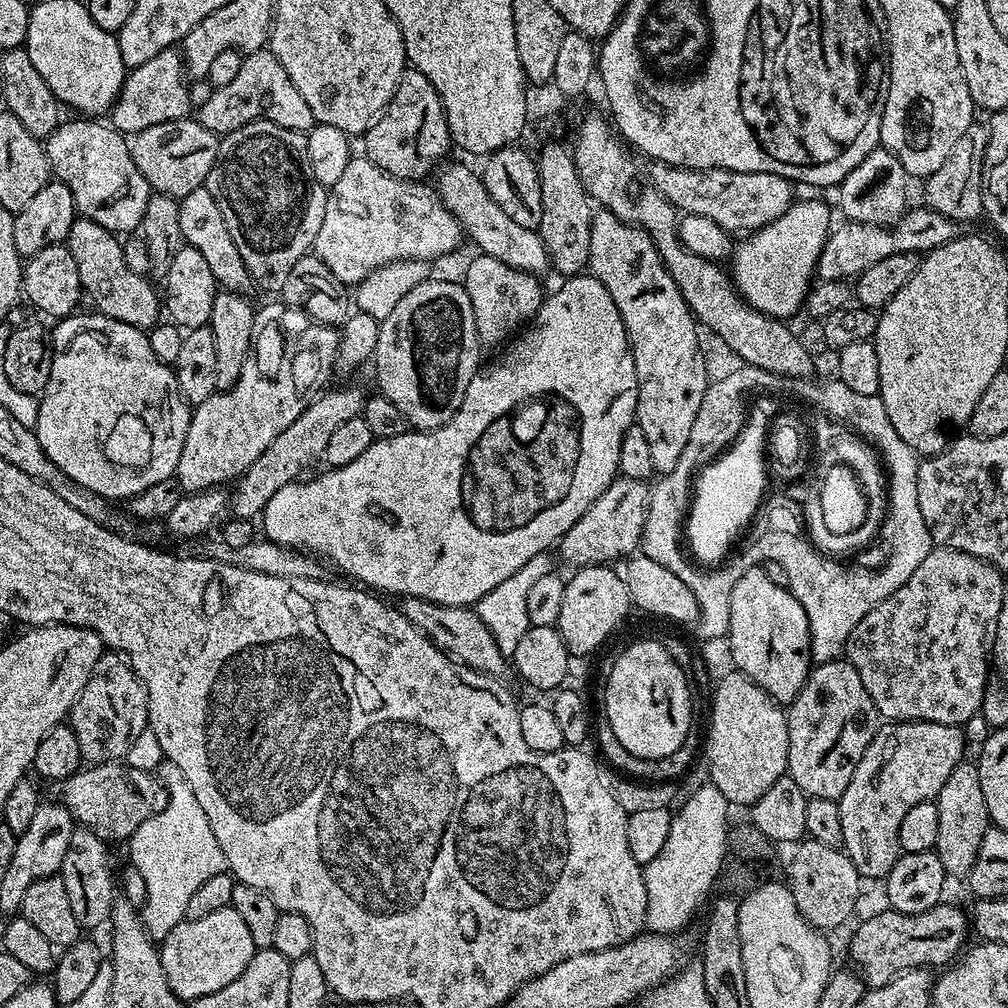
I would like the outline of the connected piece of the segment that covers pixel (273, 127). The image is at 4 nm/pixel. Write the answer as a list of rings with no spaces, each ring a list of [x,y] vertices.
[[[255,120],[221,139],[214,166],[210,170],[206,187],[214,194],[222,210],[222,219],[230,229],[230,238],[246,262],[247,279],[253,280],[264,292],[279,294],[286,286],[286,277],[294,270],[298,258],[309,255],[325,217],[329,189],[312,177],[307,168],[308,138],[303,132],[283,128],[269,120]]]

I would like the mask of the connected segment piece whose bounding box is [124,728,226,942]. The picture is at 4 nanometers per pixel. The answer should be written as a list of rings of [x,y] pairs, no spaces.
[[[147,728],[142,734],[138,734],[133,745],[130,746],[130,750],[127,751],[124,762],[131,768],[148,771],[157,769],[159,763],[162,765],[161,768],[158,768],[158,775],[168,791],[168,805],[164,810],[164,816],[172,816],[172,820],[180,820],[180,824],[184,824],[184,836],[192,836],[192,840],[188,840],[188,848],[200,848],[200,864],[172,864],[172,828],[170,828],[170,824],[142,824],[128,841],[129,861],[138,869],[146,886],[145,902],[142,907],[143,925],[149,936],[156,942],[163,940],[167,932],[174,930],[174,926],[178,926],[178,922],[185,919],[186,905],[189,904],[194,890],[201,886],[202,882],[207,882],[213,876],[226,872],[222,846],[218,846],[218,838],[214,838],[214,830],[210,830],[210,822],[206,822],[206,814],[202,814],[202,806],[198,806],[198,798],[194,798],[194,790],[190,790],[190,786],[186,782],[186,774],[182,774],[182,770],[178,770],[178,766],[163,763],[163,760],[158,738],[151,729]]]

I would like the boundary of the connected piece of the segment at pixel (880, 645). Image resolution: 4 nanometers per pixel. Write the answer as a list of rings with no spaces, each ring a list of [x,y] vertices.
[[[933,547],[930,554],[926,554],[926,559],[910,574],[910,579],[894,594],[884,597],[878,601],[872,609],[854,626],[854,630],[848,636],[848,647],[846,649],[846,659],[848,663],[858,670],[858,678],[862,678],[862,686],[866,686],[866,694],[874,702],[874,706],[880,711],[881,717],[888,720],[917,720],[920,726],[964,726],[967,720],[977,719],[978,713],[984,706],[984,691],[988,685],[988,674],[990,671],[990,657],[994,638],[998,630],[998,614],[1002,610],[1002,598],[1006,594],[1004,588],[1005,577],[1000,569],[992,564],[987,564],[985,560],[974,558],[965,552],[959,552],[953,548]]]

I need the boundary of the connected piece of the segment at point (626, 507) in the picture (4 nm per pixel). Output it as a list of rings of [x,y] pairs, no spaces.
[[[613,480],[612,485],[592,503],[590,510],[586,510],[586,514],[582,514],[582,518],[578,518],[578,522],[574,522],[574,526],[570,526],[570,530],[566,530],[560,539],[558,549],[561,558],[571,566],[587,566],[607,565],[616,562],[612,560],[623,561],[631,557],[639,549],[636,547],[640,544],[640,535],[646,532],[644,523],[649,491],[649,485],[642,480]]]

